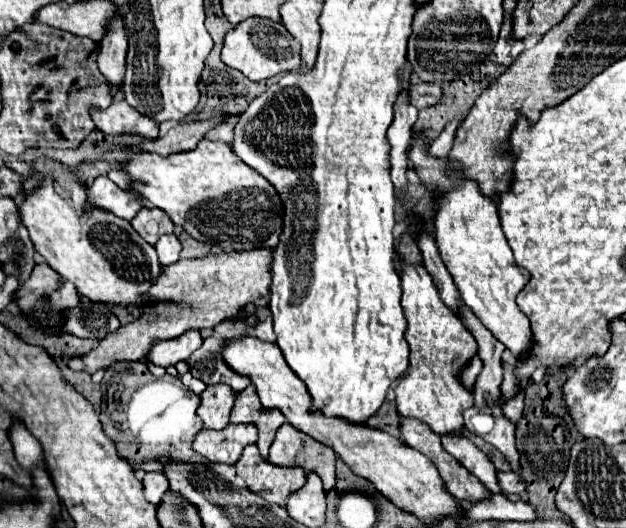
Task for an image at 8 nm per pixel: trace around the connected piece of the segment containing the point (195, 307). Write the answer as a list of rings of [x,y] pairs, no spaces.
[[[272,248],[250,250],[250,252],[220,252],[214,256],[202,256],[192,260],[178,260],[164,268],[150,294],[160,300],[172,300],[150,308],[140,320],[120,326],[110,332],[94,350],[82,356],[74,356],[68,366],[72,370],[84,370],[94,374],[96,370],[110,368],[114,362],[136,362],[144,360],[150,346],[158,340],[176,338],[188,330],[212,330],[222,320],[236,316],[248,304],[270,292],[270,260],[274,258]]]

